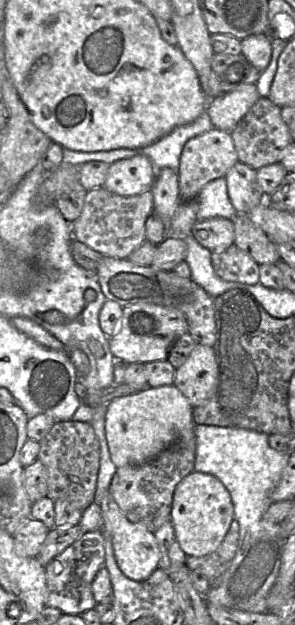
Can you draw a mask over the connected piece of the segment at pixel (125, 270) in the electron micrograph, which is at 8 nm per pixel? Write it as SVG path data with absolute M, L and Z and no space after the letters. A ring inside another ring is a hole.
M102 256L97 268L98 280L107 299L123 308L136 303L153 303L181 311L187 320L188 333L197 344L213 347L216 340L214 302L205 289L190 278L183 278L174 271L159 270L152 266L138 265L128 258Z

